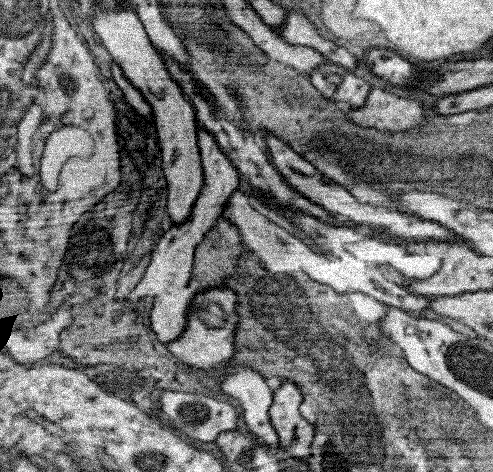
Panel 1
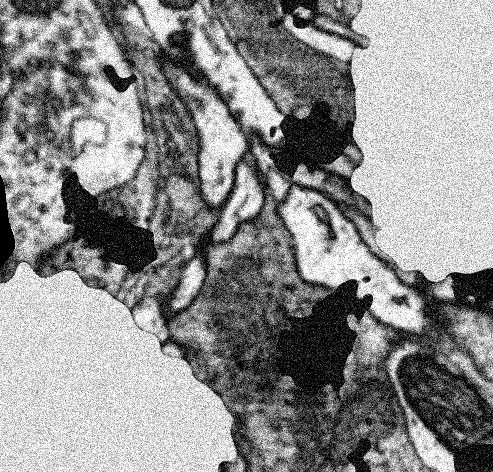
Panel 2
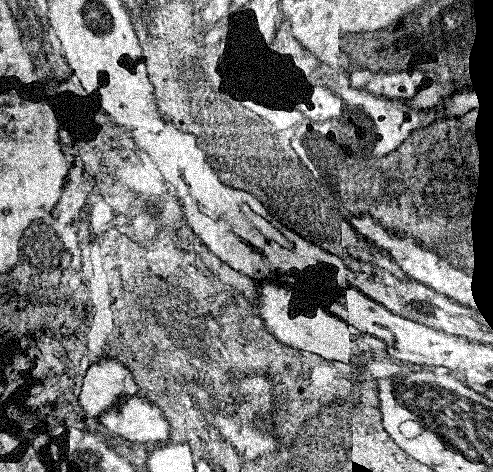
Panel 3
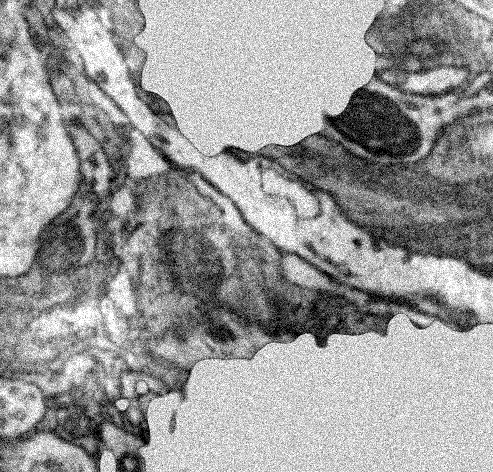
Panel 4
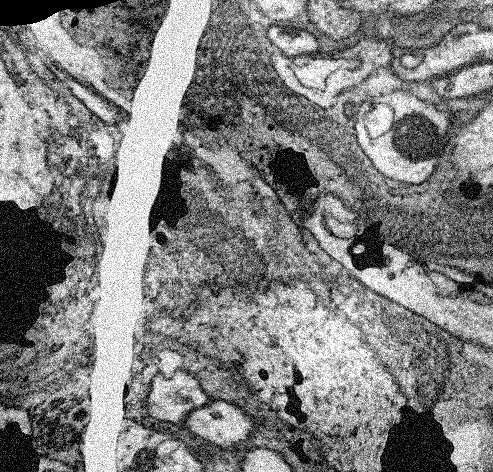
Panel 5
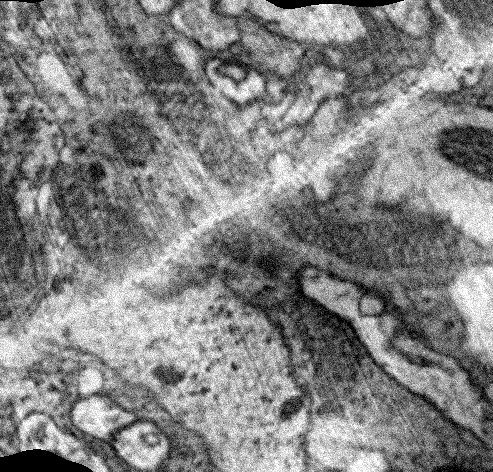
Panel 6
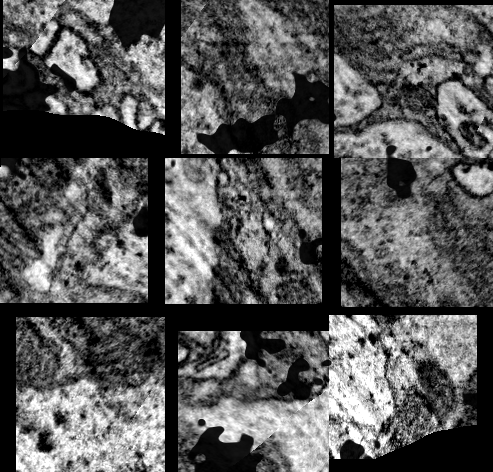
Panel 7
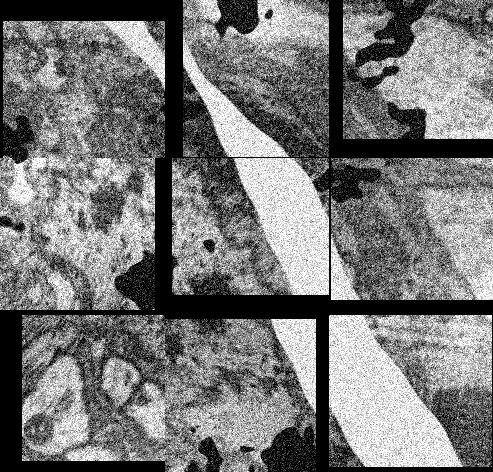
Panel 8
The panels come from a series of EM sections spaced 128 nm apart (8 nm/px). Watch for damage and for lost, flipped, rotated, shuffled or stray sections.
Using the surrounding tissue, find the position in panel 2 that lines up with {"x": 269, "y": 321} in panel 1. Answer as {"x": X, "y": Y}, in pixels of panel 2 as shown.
{"x": 223, "y": 331}

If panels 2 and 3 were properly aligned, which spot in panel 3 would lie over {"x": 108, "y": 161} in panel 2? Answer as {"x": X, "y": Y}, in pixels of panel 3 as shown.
{"x": 38, "y": 198}

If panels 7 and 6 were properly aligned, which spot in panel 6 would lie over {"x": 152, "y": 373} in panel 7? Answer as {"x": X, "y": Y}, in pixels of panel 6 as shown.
{"x": 257, "y": 258}

